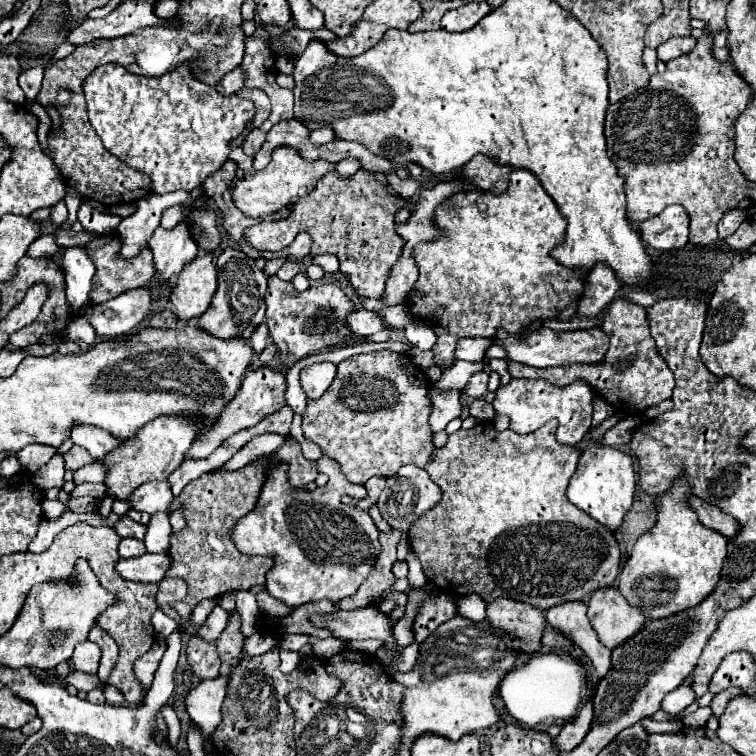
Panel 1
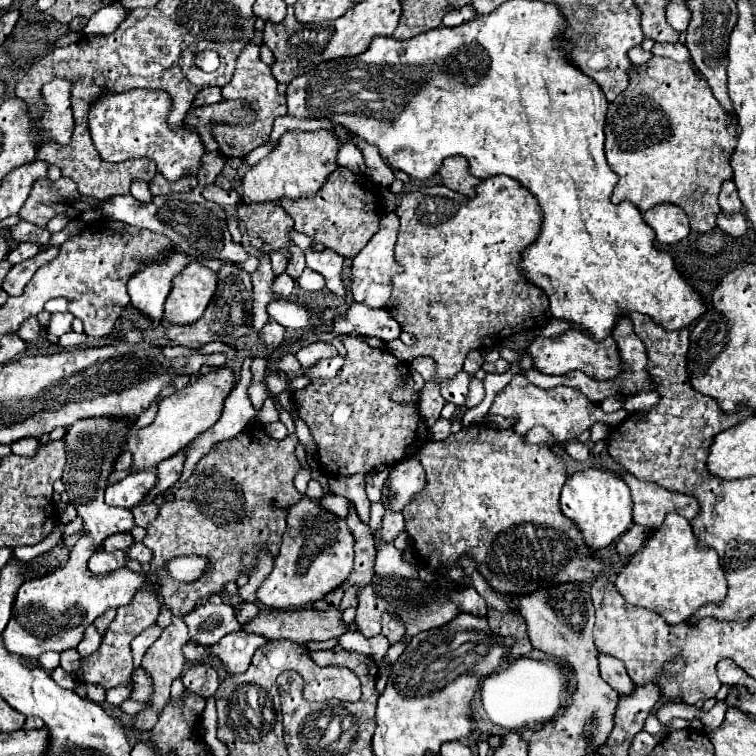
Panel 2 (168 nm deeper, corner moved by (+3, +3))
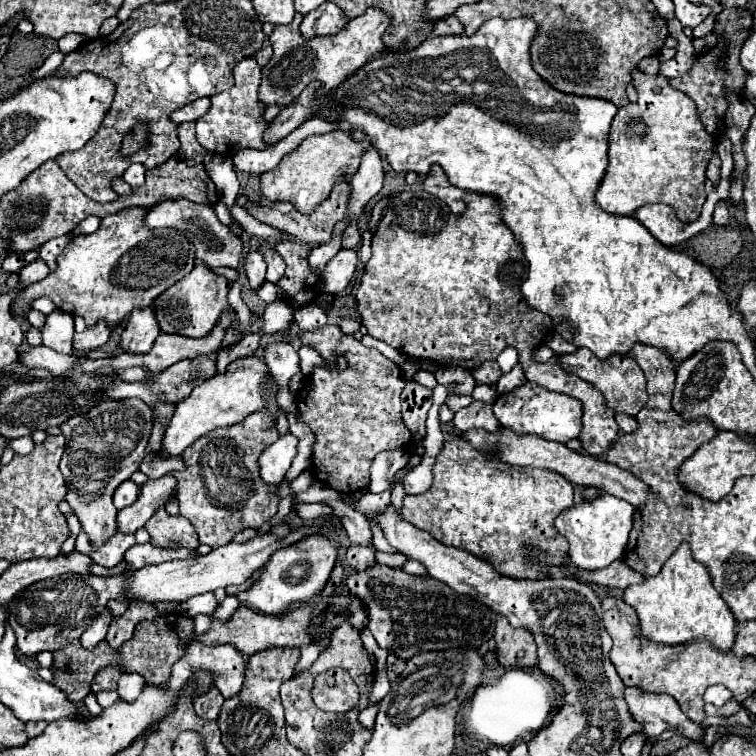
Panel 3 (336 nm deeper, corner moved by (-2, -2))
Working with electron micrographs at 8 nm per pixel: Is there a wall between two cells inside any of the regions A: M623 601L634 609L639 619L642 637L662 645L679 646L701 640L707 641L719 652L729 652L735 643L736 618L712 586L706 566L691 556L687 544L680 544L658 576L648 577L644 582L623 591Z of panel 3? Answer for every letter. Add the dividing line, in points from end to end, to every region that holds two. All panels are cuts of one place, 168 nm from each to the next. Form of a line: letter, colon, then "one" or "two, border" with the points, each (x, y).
A: one

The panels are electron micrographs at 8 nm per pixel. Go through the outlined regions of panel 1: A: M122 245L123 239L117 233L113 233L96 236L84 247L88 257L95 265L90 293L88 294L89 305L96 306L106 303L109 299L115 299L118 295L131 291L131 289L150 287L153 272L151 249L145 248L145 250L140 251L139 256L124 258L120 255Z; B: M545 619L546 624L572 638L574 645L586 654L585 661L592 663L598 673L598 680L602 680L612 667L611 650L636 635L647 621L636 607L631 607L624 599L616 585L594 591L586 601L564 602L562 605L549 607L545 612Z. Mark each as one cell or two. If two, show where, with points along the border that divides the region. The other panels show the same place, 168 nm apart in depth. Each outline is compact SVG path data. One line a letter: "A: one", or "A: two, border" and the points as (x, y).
A: one
B: two, border (586, 601), (586, 616), (589, 624), (597, 638), (611, 649)

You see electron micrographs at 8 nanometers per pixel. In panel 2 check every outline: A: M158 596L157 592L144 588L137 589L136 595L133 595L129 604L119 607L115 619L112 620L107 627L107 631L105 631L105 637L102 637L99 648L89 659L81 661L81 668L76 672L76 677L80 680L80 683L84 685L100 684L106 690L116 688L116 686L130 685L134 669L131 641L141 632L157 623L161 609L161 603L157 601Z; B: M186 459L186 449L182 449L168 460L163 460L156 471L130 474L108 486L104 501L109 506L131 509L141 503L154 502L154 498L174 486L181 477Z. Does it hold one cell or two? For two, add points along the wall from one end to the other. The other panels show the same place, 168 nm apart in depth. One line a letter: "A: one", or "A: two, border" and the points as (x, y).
A: one
B: two, border (156, 471), (158, 481), (156, 486), (144, 498), (144, 502)

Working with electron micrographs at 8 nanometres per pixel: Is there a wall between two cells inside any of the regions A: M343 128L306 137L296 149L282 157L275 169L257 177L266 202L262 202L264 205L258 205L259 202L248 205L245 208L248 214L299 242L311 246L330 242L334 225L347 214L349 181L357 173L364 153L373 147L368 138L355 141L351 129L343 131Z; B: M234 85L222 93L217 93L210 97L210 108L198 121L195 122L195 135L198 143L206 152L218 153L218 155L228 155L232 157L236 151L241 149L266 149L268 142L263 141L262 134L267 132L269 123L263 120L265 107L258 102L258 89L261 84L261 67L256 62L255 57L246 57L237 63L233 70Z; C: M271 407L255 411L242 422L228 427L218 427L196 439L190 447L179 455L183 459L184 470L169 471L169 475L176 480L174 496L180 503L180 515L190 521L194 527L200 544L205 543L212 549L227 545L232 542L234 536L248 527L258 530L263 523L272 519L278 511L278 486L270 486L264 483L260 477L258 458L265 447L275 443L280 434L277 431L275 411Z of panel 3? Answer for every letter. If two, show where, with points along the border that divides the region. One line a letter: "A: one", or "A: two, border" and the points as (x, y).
A: two, border (348, 182), (338, 182), (323, 200), (311, 211), (305, 213), (287, 201), (265, 202)
B: one
C: one

